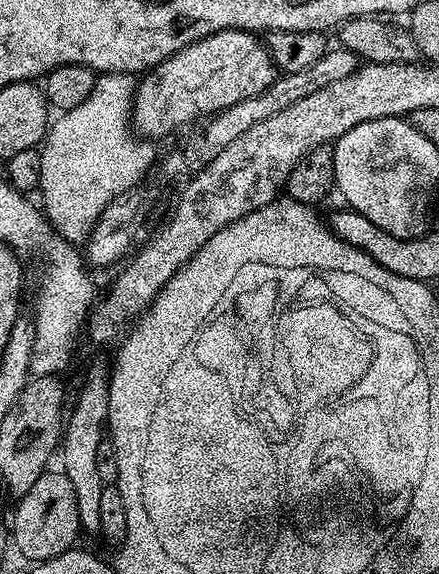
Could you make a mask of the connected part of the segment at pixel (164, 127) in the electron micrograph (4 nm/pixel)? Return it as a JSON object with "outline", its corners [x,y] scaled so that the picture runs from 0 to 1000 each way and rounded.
{"outline":[[[513,51],[458,64],[433,78],[421,78],[405,92],[396,92],[378,106],[369,106],[351,122],[335,125],[312,143],[303,169],[301,218],[326,240],[358,242],[378,239],[394,225],[442,211],[449,204],[476,206],[517,190],[524,183],[547,179],[547,172],[565,172],[574,166],[592,166],[622,145],[629,115],[608,80],[585,71],[576,56],[558,51]]]}

